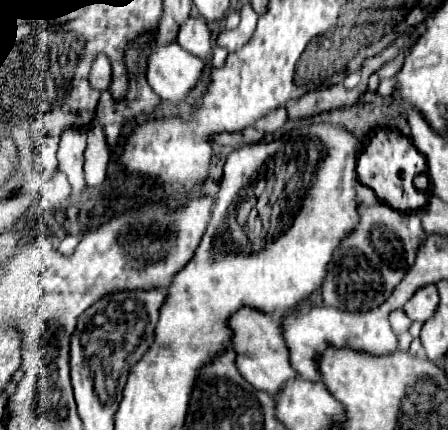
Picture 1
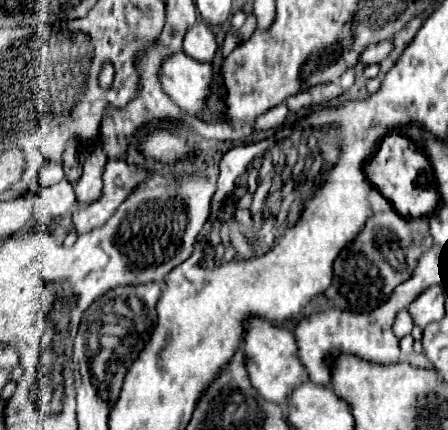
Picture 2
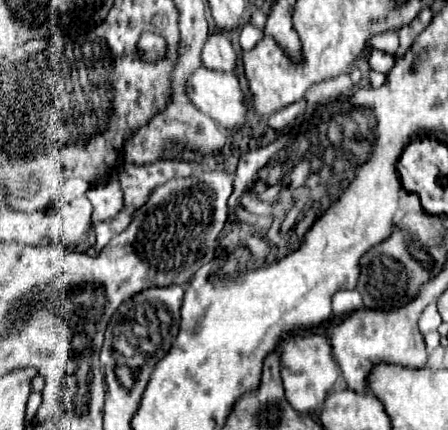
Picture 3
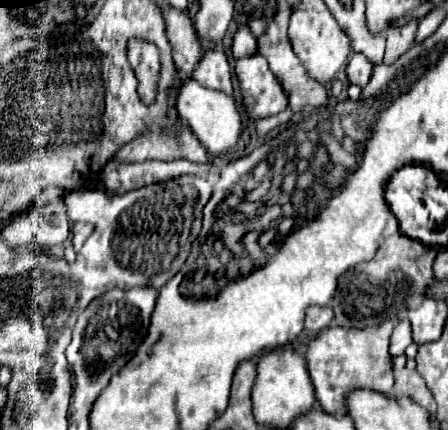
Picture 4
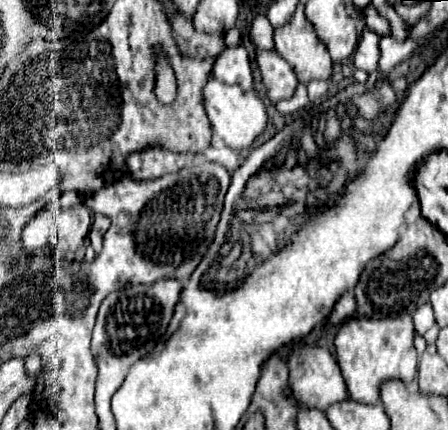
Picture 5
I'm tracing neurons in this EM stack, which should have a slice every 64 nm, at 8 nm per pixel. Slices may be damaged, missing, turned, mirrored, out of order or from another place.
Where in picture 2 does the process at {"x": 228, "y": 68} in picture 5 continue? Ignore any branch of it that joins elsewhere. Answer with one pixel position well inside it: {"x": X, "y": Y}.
{"x": 200, "y": 44}

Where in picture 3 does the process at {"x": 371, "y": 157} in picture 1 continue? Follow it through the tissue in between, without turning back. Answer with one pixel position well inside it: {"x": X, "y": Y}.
{"x": 427, "y": 167}

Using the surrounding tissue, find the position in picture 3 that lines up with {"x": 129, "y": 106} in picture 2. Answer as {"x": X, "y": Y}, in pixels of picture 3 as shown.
{"x": 145, "y": 113}

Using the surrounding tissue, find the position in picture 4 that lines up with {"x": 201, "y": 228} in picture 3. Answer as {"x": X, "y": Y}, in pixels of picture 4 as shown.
{"x": 177, "y": 235}

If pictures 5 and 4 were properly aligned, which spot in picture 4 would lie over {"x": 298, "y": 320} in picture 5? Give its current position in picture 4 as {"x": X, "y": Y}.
{"x": 276, "y": 331}

